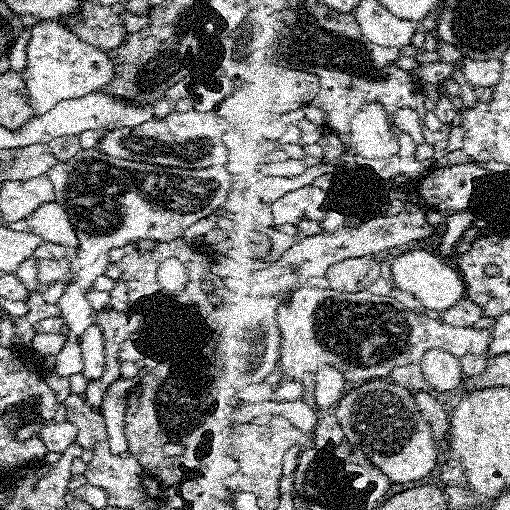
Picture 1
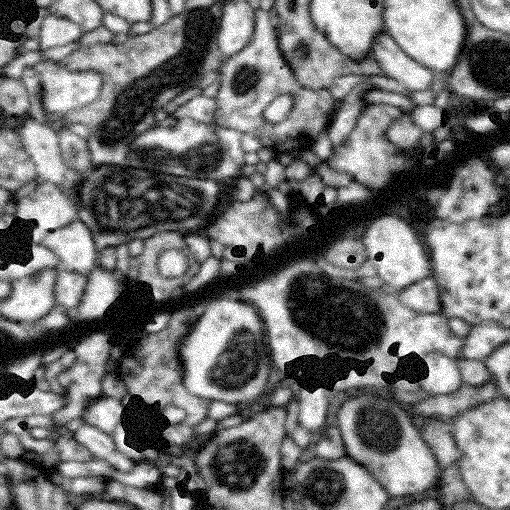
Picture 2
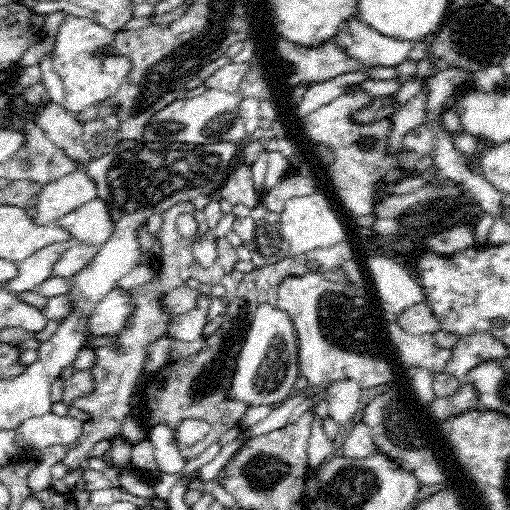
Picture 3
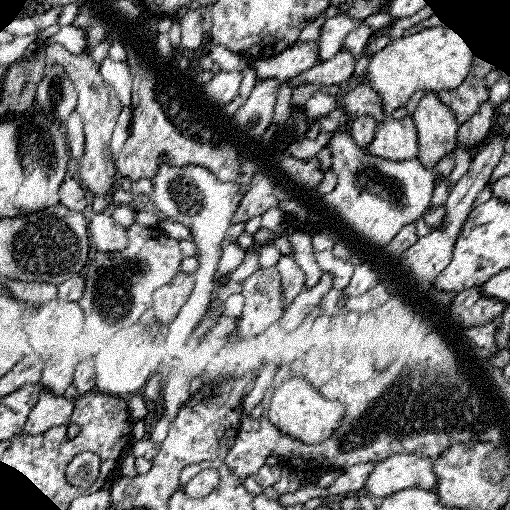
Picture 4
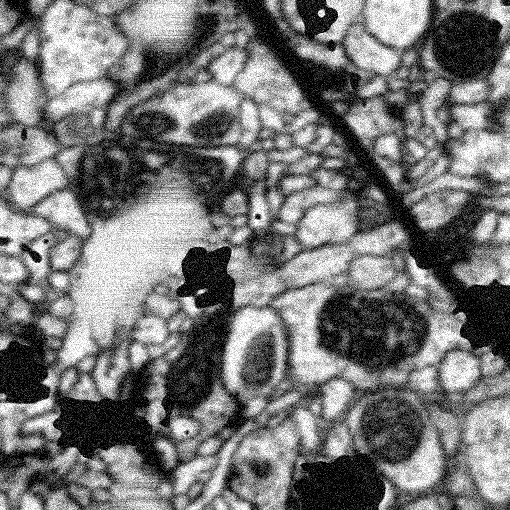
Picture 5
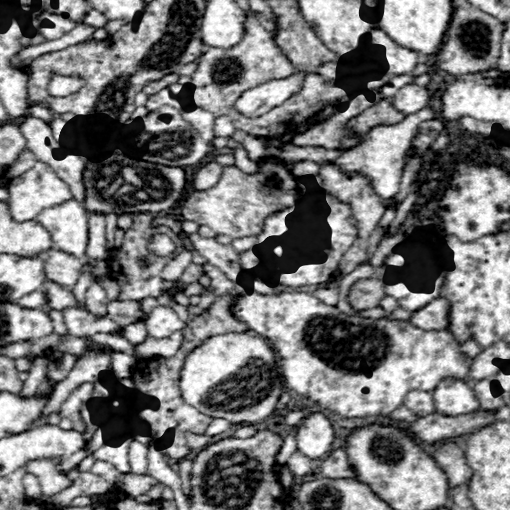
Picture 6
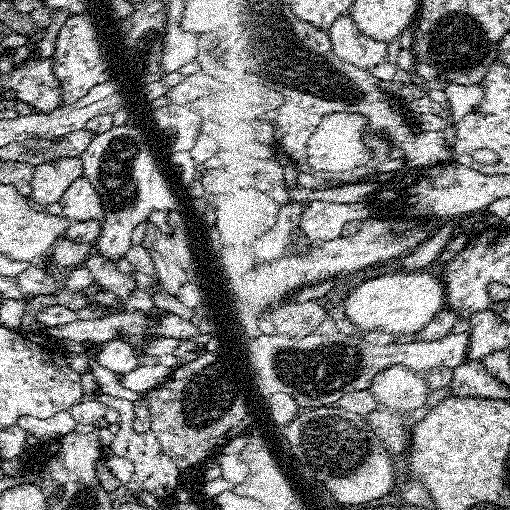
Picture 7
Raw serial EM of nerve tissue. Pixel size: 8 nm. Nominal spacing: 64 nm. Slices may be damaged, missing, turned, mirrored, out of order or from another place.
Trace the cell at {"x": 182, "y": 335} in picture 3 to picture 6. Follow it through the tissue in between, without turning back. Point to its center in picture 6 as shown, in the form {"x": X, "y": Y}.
{"x": 164, "y": 320}

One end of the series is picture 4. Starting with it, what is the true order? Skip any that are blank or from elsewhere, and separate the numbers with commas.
4, 7, 1, 5, 3, 2, 6

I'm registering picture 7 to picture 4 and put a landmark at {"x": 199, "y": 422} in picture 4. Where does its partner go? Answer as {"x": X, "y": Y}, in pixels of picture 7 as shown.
{"x": 436, "y": 195}

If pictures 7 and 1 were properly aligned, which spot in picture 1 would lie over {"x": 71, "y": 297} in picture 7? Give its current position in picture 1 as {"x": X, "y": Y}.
{"x": 55, "y": 307}

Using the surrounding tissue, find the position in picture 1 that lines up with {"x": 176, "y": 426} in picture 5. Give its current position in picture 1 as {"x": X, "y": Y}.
{"x": 166, "y": 444}

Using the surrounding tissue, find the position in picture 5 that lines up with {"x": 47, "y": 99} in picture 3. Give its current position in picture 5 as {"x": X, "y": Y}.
{"x": 27, "y": 82}

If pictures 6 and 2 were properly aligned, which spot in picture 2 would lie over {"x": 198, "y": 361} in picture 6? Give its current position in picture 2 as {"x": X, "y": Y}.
{"x": 187, "y": 339}

